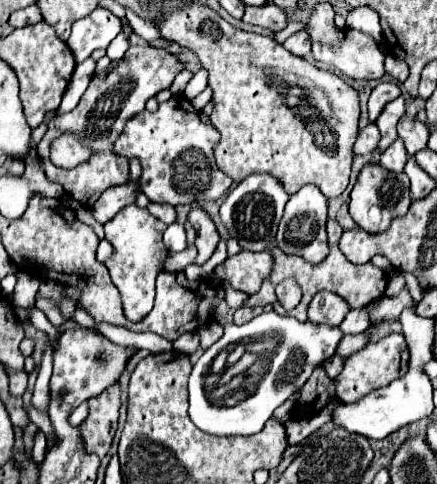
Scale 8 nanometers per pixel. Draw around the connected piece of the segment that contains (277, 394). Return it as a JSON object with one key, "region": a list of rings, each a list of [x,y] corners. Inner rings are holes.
{"region":[[[215,309],[212,313],[212,320],[224,328],[224,334],[210,349],[204,351],[204,355],[198,359],[198,363],[192,367],[190,379],[188,379],[188,401],[190,401],[190,419],[192,423],[208,433],[208,435],[254,435],[262,431],[264,423],[272,417],[274,409],[280,407],[290,395],[302,389],[302,385],[308,381],[312,375],[314,367],[332,357],[338,349],[340,339],[344,333],[340,327],[330,327],[330,325],[316,325],[310,321],[300,323],[294,317],[280,317],[278,313],[262,313],[254,317],[252,321],[244,325],[234,325],[223,319],[223,316]],[[232,349],[246,349],[244,355],[238,361],[228,361],[228,355]],[[288,365],[294,365],[292,373],[294,379],[288,379]]]}

